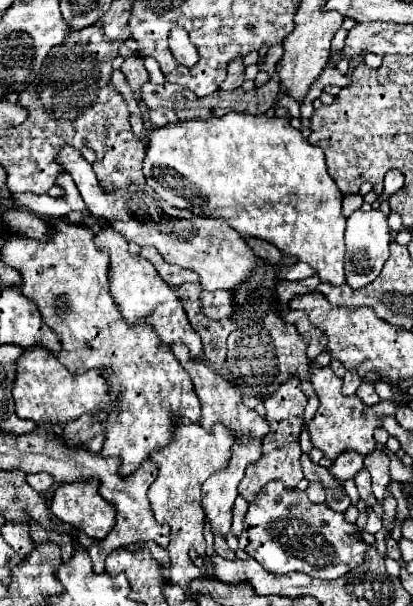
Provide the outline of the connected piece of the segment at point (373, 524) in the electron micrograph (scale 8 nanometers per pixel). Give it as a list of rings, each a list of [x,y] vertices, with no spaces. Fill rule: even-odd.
[[[367,508],[367,526],[365,526],[365,530],[371,532],[371,534],[377,534],[381,530],[381,526],[383,526],[381,518],[377,518],[373,508]]]

